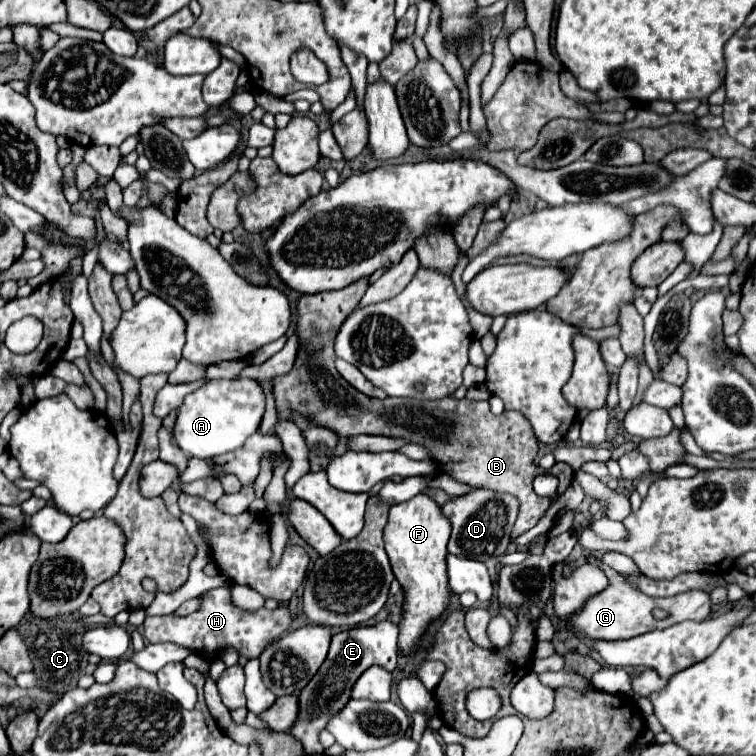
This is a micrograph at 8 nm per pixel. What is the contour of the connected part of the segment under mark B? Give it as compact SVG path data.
M361 279L345 289L339 291L323 291L317 295L303 295L297 303L299 311L299 325L297 325L297 335L301 337L301 347L297 353L297 361L291 373L277 377L273 381L273 395L277 403L277 413L281 419L289 417L291 411L299 411L305 415L311 415L313 421L317 419L317 425L325 425L337 435L347 437L347 435L387 435L387 437L405 437L411 443L425 445L431 453L431 457L437 463L445 463L447 471L461 483L473 485L473 487L487 487L487 489L497 489L501 493L513 493L519 503L519 515L513 527L513 535L523 535L527 531L527 525L537 525L541 515L547 511L551 505L551 499L539 497L533 491L533 479L535 475L545 473L541 467L533 465L535 453L537 453L537 439L533 435L533 429L529 421L517 413L517 411L503 411L501 415L493 415L489 409L487 401L469 401L469 399L435 399L435 401L419 401L419 399L395 399L395 397L385 397L385 399L369 399L357 389L353 389L335 369L335 351L333 351L333 339L339 329L339 325L345 321L345 317L359 305L363 293L367 289L367 279Z

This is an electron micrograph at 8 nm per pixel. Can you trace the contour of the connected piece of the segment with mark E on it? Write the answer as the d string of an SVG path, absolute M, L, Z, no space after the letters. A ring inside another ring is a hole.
M379 621L377 625L371 625L371 627L353 627L353 629L339 631L333 635L331 649L329 649L325 663L321 665L317 675L309 681L309 685L299 695L299 719L291 729L293 737L297 737L303 743L307 755L325 751L321 747L317 735L321 729L325 729L329 717L345 707L345 703L351 697L353 683L357 681L357 677L365 669L369 669L371 665L381 665L387 671L395 669L395 665L397 665L397 635L399 635L399 629L391 621Z

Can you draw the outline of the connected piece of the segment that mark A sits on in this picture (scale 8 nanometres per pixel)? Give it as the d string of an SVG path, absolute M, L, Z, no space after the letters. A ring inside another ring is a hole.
M213 379L189 393L177 411L173 441L187 457L213 459L239 449L249 435L259 429L265 411L265 397L257 381Z

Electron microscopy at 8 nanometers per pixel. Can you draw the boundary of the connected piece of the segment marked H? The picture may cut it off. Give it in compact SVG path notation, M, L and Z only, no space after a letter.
M229 586L211 589L203 595L201 607L187 615L187 617L177 617L177 615L165 615L165 617L145 617L143 623L143 637L149 643L163 643L171 641L183 647L189 647L197 653L203 653L209 659L217 657L217 651L225 647L235 647L241 655L253 659L259 657L271 641L275 641L281 633L285 633L291 625L291 615L285 607L277 607L275 611L267 611L261 607L255 613L243 611L231 603L231 588Z

